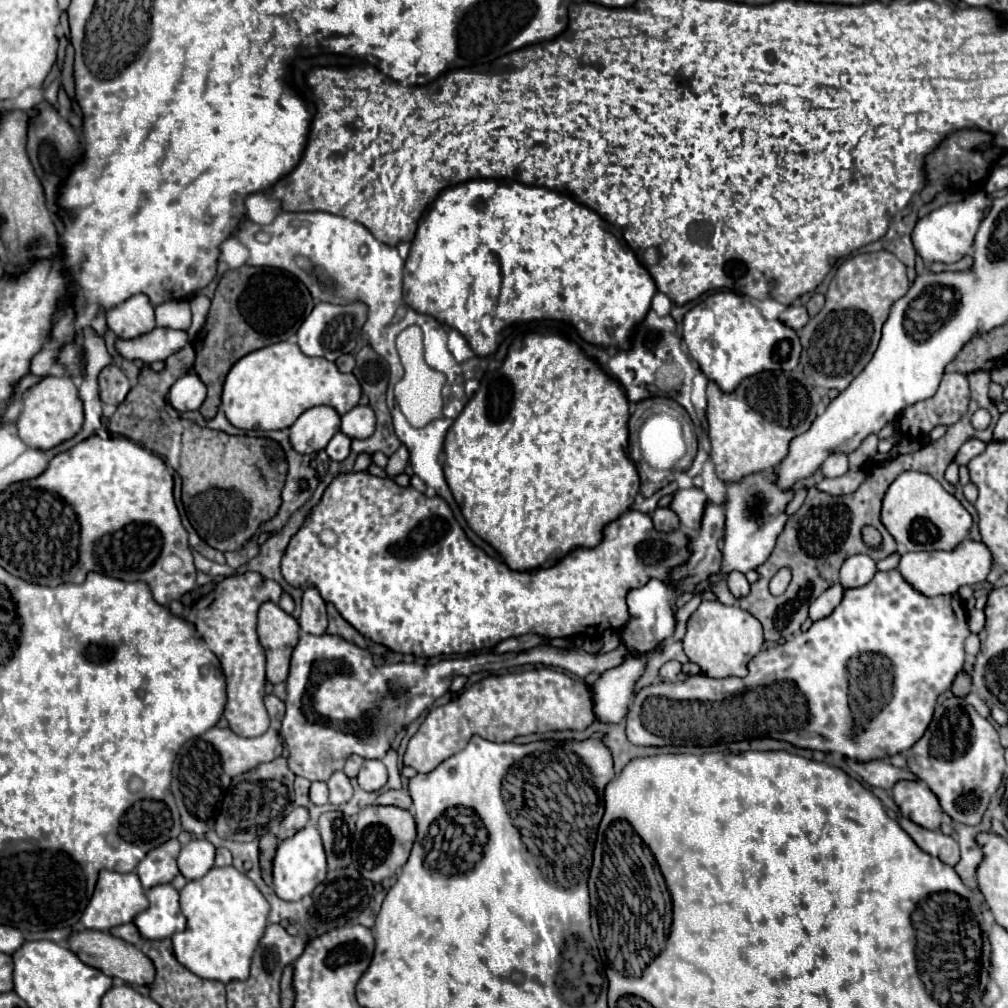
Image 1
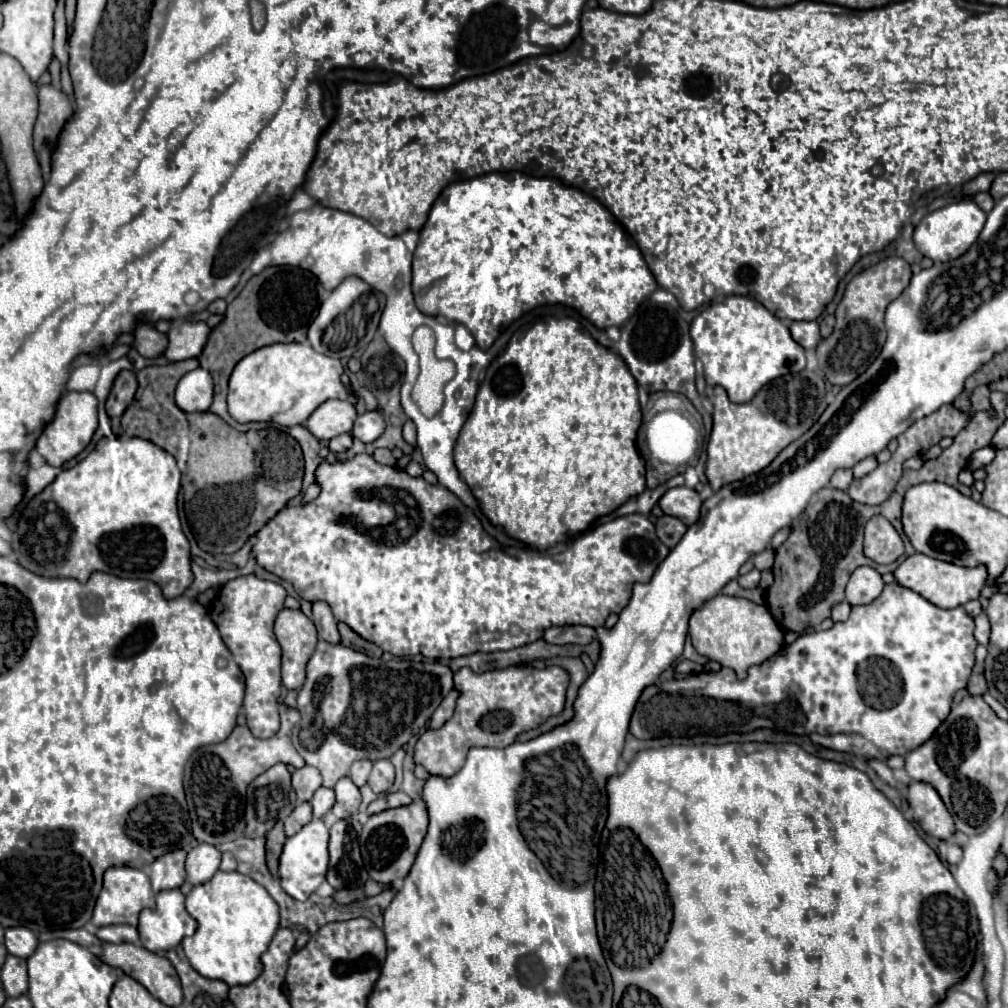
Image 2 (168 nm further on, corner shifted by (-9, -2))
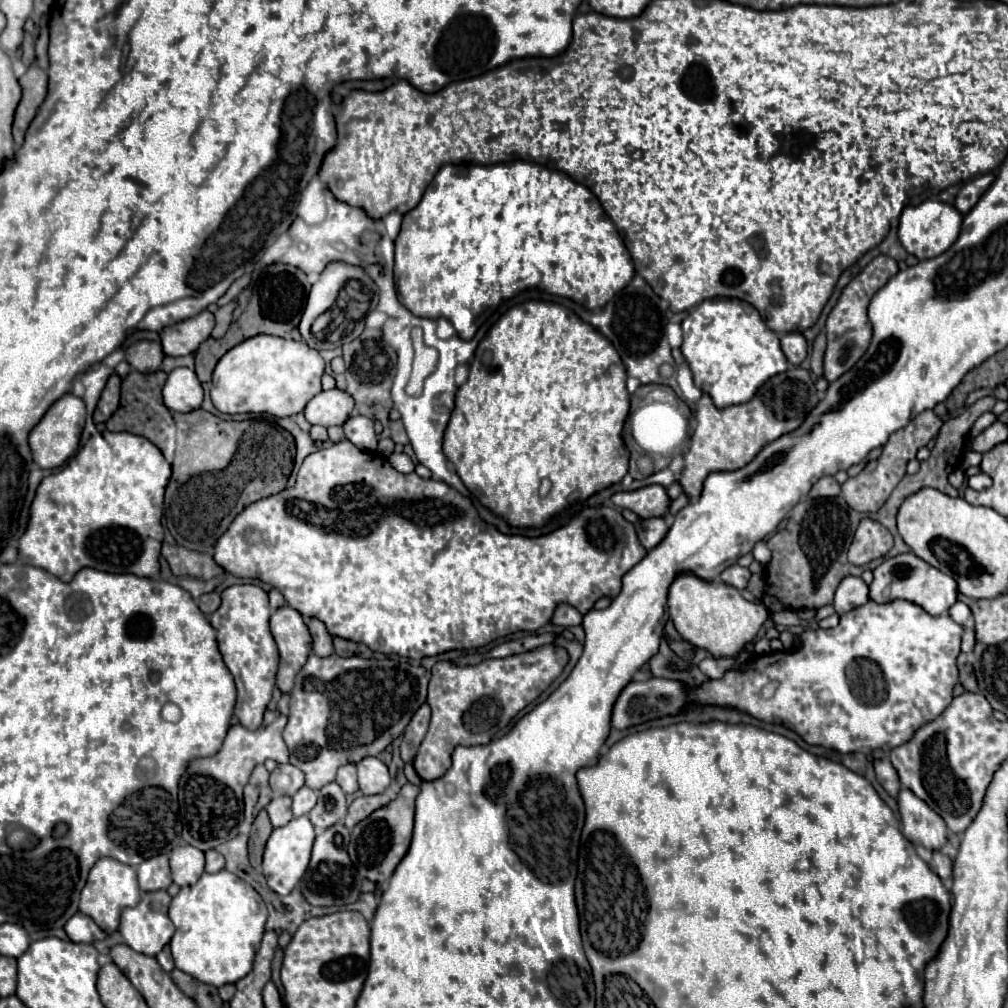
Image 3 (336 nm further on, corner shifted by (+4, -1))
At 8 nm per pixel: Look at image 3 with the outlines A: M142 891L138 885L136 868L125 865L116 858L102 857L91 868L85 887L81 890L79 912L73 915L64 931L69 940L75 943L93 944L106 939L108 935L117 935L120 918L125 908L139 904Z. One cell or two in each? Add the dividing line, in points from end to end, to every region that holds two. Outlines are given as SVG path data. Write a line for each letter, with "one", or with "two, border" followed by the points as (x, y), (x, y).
A: two, border (79, 912), (86, 914), (108, 934)

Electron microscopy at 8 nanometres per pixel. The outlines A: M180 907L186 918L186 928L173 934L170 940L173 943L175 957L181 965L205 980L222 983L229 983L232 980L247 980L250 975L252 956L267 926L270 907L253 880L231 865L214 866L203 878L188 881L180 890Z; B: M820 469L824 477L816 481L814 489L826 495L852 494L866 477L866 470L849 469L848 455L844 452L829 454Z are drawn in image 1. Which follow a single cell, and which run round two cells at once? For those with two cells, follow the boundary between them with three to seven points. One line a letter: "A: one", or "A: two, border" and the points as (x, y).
A: one
B: two, border (850, 469), (838, 476), (824, 477)

